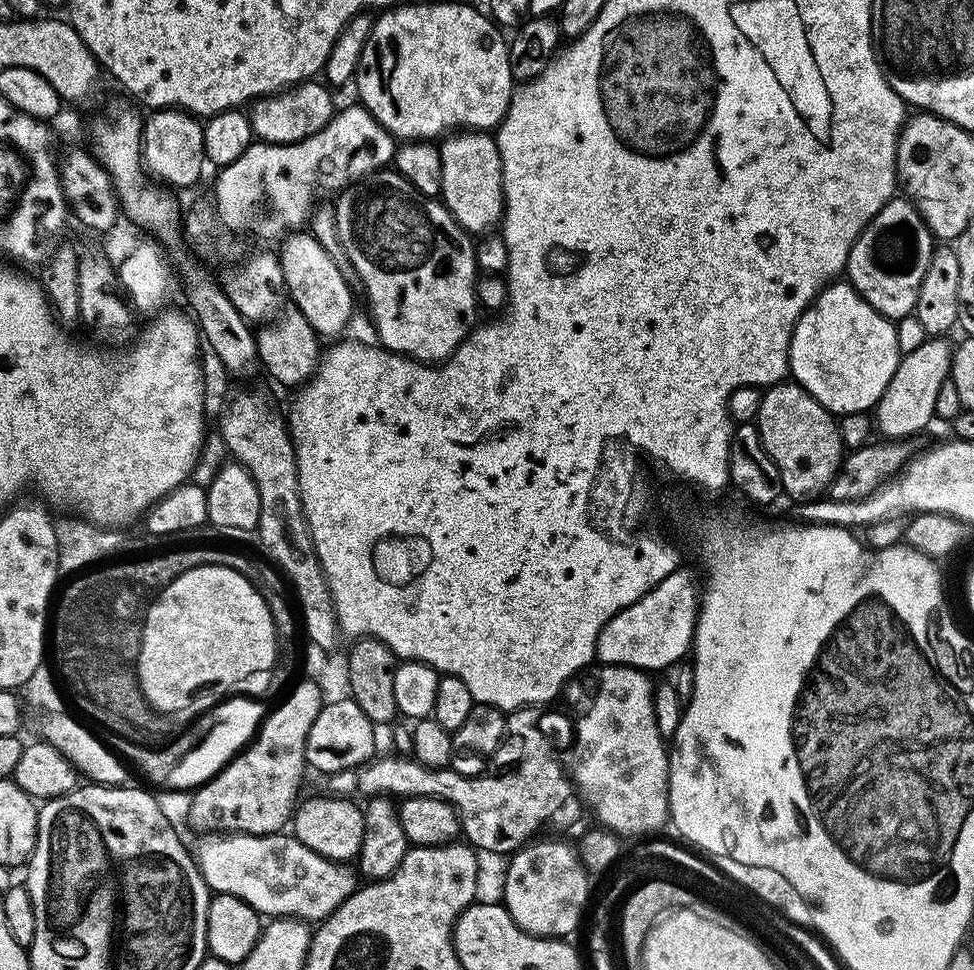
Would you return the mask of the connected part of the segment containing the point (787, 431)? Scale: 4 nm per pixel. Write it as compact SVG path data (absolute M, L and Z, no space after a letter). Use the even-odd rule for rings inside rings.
M795 382L773 384L763 393L764 401L760 404L760 413L754 417L757 430L760 431L762 446L771 458L778 474L781 475L781 484L788 496L792 495L796 502L811 502L823 497L834 478L840 472L846 459L844 440L840 437L840 425L833 413L827 412L823 406Z

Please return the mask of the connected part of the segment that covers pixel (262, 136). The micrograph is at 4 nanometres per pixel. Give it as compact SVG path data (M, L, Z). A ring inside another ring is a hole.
M309 82L255 101L250 108L255 139L265 144L300 144L309 140L314 134L321 132L338 111L338 105L332 101L332 96L327 91L332 93L323 83Z

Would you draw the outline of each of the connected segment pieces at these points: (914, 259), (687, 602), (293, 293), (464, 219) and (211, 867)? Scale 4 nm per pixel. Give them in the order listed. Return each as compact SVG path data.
M897 198L872 219L852 248L846 269L847 283L855 288L863 300L870 302L878 314L887 320L899 322L915 313L922 294L922 282L926 282L926 270L930 270L937 247L936 237L912 201Z
M687 570L670 574L670 578L650 590L646 598L622 610L622 614L606 625L598 638L597 663L603 667L634 668L649 674L677 667L693 649L701 599L701 589L696 589L696 580Z
M293 234L287 237L282 244L284 249L279 249L278 252L291 303L309 320L310 326L320 338L343 337L357 311L356 304L352 301L352 288L348 285L343 270L336 265L335 258L314 237L304 235Z
M461 131L439 145L442 154L442 202L473 238L501 227L504 219L504 167L495 139L483 132Z
M205 833L198 839L200 840L196 844L193 843L192 846L193 859L199 866L200 873L202 873L209 889L217 895L232 896L246 902L247 905L250 905L255 912L260 913L261 917L264 918L291 918L294 920L303 920L305 922L313 922L312 920L316 920L315 922L323 922L327 920L329 916L335 914L336 911L358 891L358 883L356 884L356 880L358 881L357 873L353 871L349 865L336 864L332 860L322 858L322 854L310 850L292 834L257 834L248 836L238 835L236 833L226 835L223 833Z

